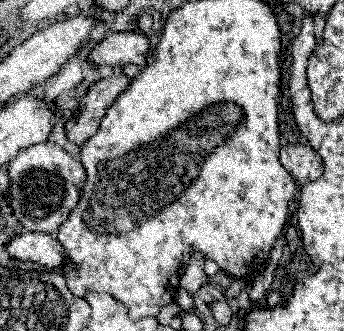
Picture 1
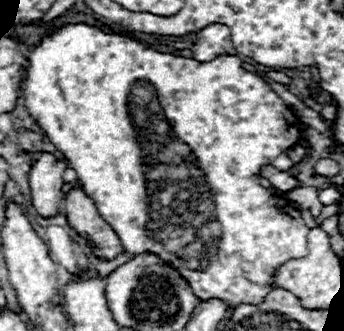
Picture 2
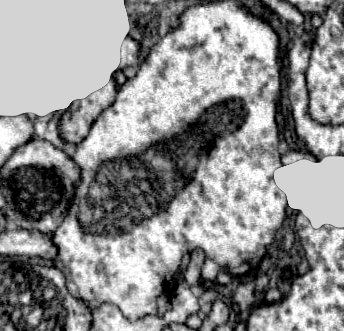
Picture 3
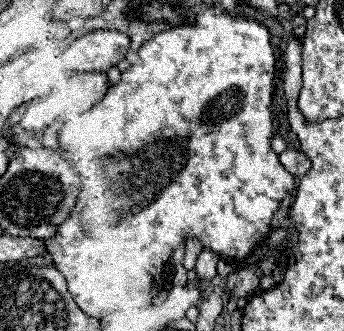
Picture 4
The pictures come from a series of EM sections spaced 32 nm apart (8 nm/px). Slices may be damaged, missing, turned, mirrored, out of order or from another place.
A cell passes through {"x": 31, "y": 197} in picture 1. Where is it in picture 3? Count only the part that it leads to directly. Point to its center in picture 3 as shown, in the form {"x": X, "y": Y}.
{"x": 39, "y": 182}

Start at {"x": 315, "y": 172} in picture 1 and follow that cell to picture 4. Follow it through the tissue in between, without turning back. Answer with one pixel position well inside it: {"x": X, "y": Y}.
{"x": 296, "y": 162}

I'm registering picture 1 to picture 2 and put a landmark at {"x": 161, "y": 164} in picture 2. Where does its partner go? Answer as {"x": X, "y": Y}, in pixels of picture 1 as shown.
{"x": 170, "y": 154}

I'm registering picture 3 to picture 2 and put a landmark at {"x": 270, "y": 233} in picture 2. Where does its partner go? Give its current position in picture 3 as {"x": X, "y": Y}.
{"x": 140, "y": 280}

